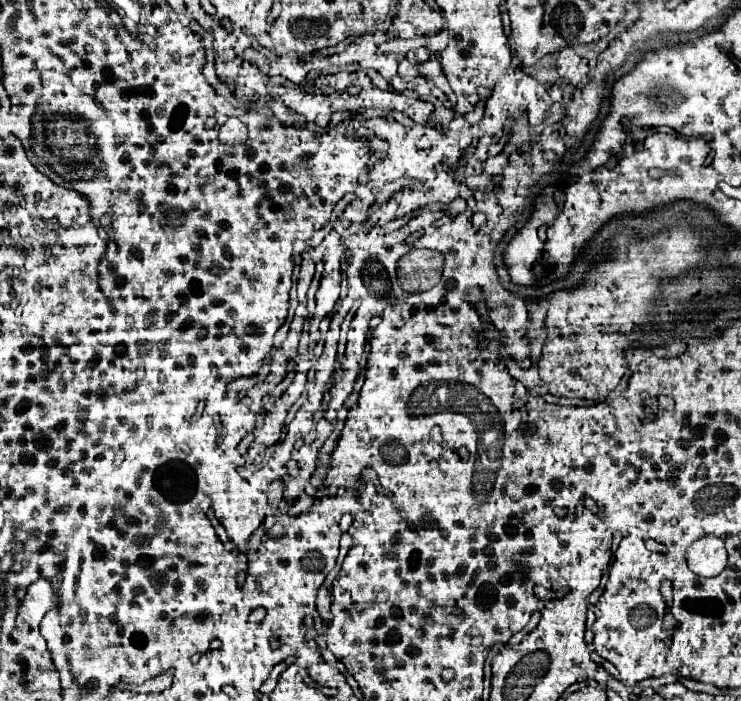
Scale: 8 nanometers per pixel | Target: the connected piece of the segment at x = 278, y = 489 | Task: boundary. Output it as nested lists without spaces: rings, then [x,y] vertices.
[[[282,480],[273,481],[268,490],[268,500],[272,506],[277,506],[282,500],[285,484]]]

